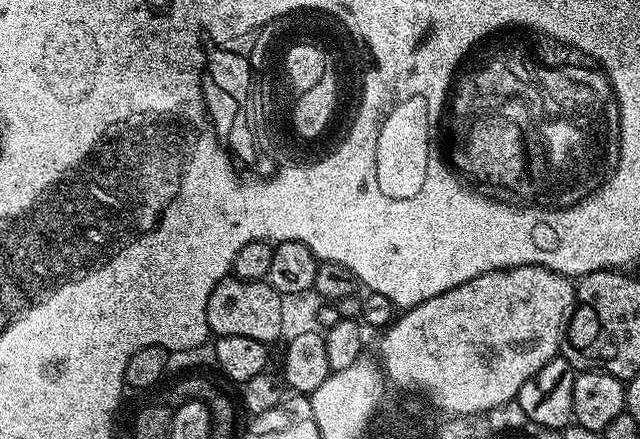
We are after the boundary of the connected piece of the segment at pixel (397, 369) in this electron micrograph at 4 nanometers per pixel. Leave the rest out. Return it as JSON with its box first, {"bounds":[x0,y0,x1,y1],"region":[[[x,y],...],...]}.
{"bounds":[380,266,576,415],"region":[[[509,266],[507,270],[492,270],[426,300],[421,306],[405,309],[401,313],[404,315],[380,342],[384,370],[396,381],[393,383],[397,387],[431,391],[431,401],[437,407],[440,405],[445,415],[499,410],[519,395],[526,380],[533,378],[551,358],[561,353],[575,309],[576,288],[565,275],[544,266]]]}

